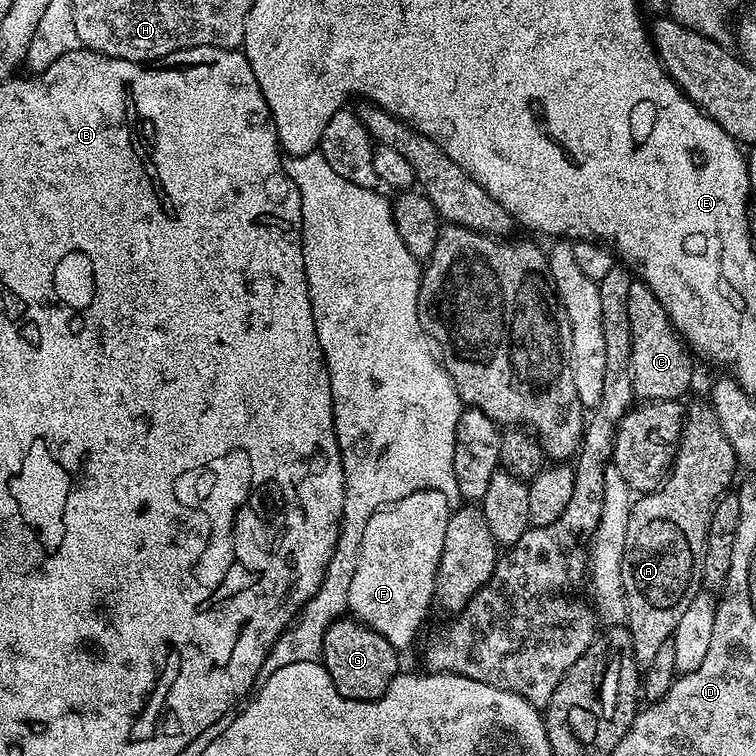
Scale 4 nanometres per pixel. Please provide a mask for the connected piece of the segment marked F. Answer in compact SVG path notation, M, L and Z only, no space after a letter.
M418 490L414 494L406 494L406 498L402 498L398 502L381 508L379 512L373 512L370 522L366 522L366 534L362 534L358 566L354 570L354 582L350 582L348 612L359 623L365 624L370 630L380 634L382 638L386 638L386 642L390 642L390 646L394 646L398 650L404 650L404 648L411 646L412 639L415 638L416 631L420 628L420 623L428 616L428 607L433 607L436 595L436 571L438 570L438 562L442 558L442 542L446 542L446 522L449 515L450 506L446 502L446 498L442 498L442 494L438 494L438 490Z

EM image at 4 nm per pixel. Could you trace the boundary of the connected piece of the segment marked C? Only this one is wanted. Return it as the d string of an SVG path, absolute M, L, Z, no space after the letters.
M633 279L626 296L626 315L630 324L630 360L629 374L632 376L632 395L637 401L680 400L683 392L692 384L693 353L684 343L681 335L670 322L668 315L662 310L654 292L641 280Z

